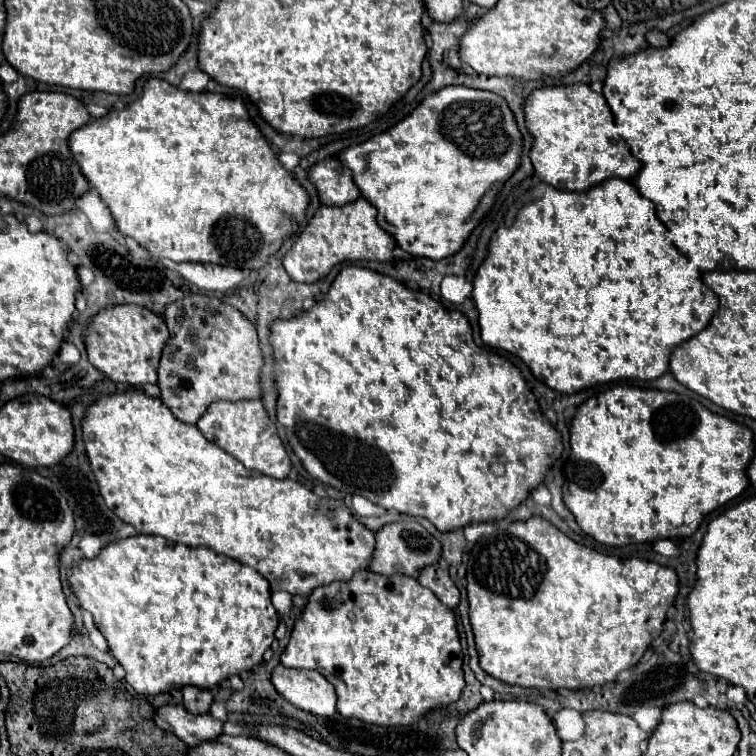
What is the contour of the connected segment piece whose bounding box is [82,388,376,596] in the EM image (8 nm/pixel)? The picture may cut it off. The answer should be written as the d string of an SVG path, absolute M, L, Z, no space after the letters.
M126 390L126 392L120 392L120 394L112 394L112 396L104 396L100 398L98 402L94 402L90 408L88 408L88 414L82 422L82 430L84 430L84 444L86 444L86 454L90 458L90 464L92 464L92 472L98 480L98 486L100 486L100 492L102 492L102 498L106 500L108 508L126 524L132 524L136 528L138 534L152 534L152 536L162 536L170 542L180 542L180 544L186 544L186 546L206 546L206 548L212 548L216 550L218 554L224 554L232 560L238 560L246 566L252 566L254 570L258 570L268 582L270 582L270 588L272 590L284 590L284 592L290 592L292 596L298 594L298 596L310 596L310 592L318 586L326 586L330 582L346 582L350 580L358 570L366 570L370 566L370 560L374 556L374 548L376 548L376 536L372 530L368 530L364 524L360 524L352 510L348 506L344 506L342 500L336 500L336 498L320 498L316 496L312 490L308 490L306 486L298 484L296 480L290 480L290 478L284 478L284 480L278 480L278 478L272 478L272 476L266 476L266 474L260 474L256 470L248 470L240 460L234 460L234 456L230 456L228 452L224 452L222 448L218 448L216 444L210 444L202 432L192 426L192 424L184 424L180 422L164 404L162 400L158 398L150 398L146 396L144 392L138 392L138 390Z

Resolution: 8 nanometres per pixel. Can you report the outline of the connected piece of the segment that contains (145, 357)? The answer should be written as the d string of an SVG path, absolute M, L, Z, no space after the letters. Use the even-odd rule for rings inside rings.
M134 304L104 308L98 312L84 334L88 360L112 382L142 388L144 384L158 384L158 362L162 348L168 342L168 328L162 316Z

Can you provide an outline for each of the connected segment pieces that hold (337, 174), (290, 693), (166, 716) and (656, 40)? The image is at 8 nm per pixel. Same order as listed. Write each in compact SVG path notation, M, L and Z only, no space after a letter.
M326 158L310 168L310 180L316 184L320 202L326 206L350 204L360 198L360 190L354 184L352 170L346 168L338 158Z
M276 666L272 684L280 696L300 710L330 718L336 714L336 690L318 670L294 670Z
M172 704L158 708L154 720L162 730L166 730L166 732L172 730L190 748L196 748L202 742L216 740L224 728L224 722L210 714L194 716L194 714L186 712L182 706L172 706Z
M658 30L648 32L648 42L650 42L654 48L666 48L666 46L670 46L670 38L668 38L664 32L658 32Z

